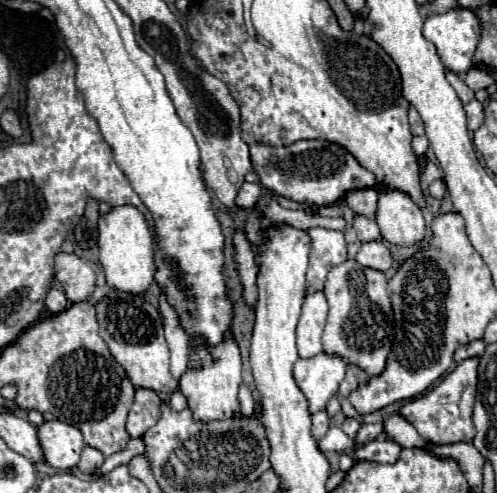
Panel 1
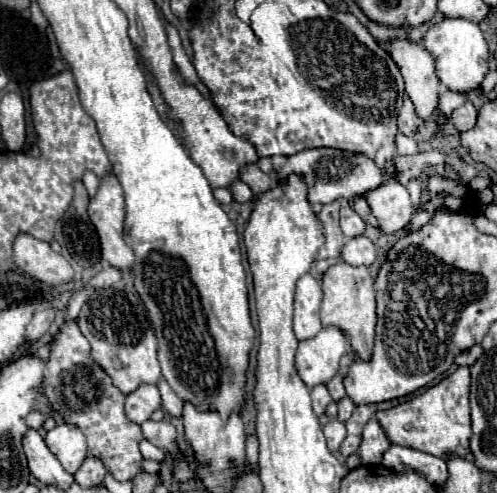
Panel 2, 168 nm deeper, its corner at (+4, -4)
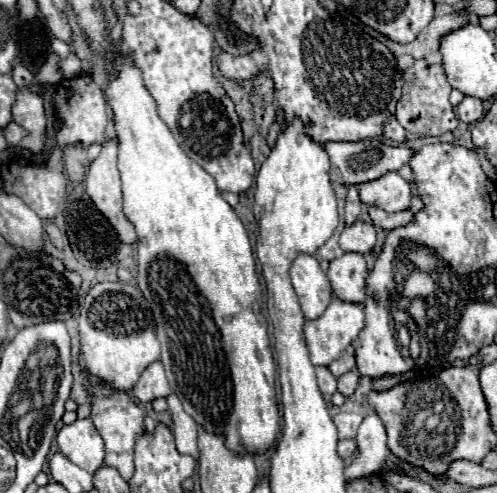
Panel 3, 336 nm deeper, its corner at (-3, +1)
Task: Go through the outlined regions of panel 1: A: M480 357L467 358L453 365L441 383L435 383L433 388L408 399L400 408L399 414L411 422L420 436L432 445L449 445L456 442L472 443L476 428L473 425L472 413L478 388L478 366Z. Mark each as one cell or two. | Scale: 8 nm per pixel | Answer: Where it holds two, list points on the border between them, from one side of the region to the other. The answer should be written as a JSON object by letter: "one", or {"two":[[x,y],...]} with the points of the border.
{"A":"one"}

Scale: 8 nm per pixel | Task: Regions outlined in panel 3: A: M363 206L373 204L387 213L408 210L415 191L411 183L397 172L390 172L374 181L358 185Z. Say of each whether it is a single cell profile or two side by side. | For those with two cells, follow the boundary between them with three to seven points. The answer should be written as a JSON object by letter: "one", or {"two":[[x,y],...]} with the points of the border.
{"A":"one"}

